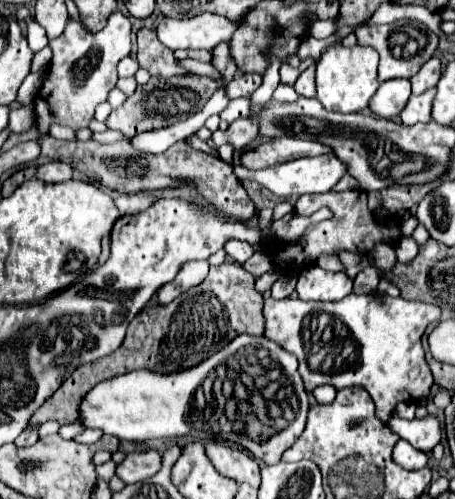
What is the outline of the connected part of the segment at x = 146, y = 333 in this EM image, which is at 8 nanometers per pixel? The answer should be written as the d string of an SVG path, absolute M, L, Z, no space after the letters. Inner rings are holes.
M236 261L224 263L220 267L210 267L210 273L200 285L182 293L172 303L146 307L140 311L140 315L136 315L136 319L130 323L120 349L104 359L76 367L76 371L62 383L62 387L34 413L30 423L40 425L50 419L58 421L60 425L74 423L78 421L80 399L104 379L112 379L134 369L160 371L166 375L184 371L188 367L196 367L196 363L224 349L240 333L262 335L262 295L256 291L254 283L256 277Z

